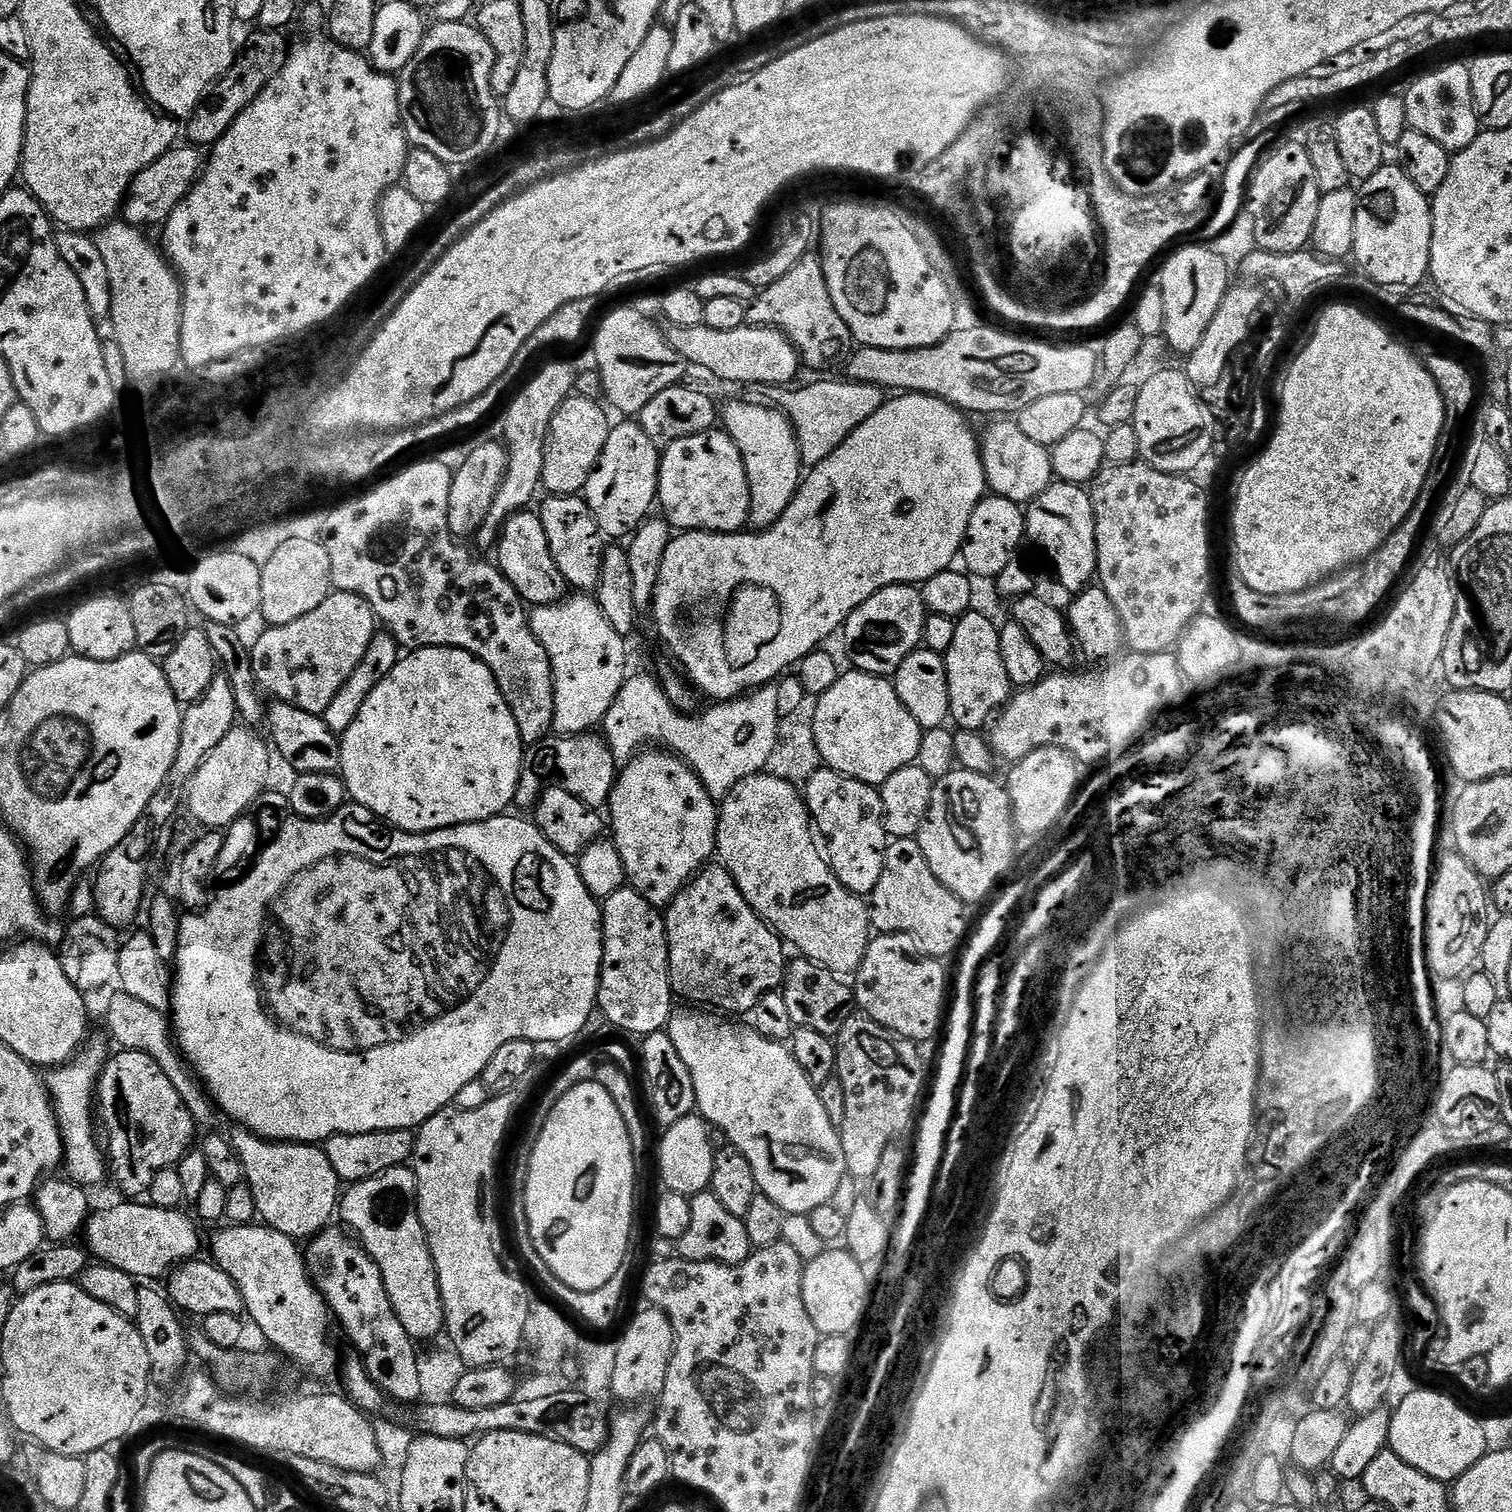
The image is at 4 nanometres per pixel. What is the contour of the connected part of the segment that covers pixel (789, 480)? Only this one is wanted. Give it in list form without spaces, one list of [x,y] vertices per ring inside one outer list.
[[[741,398],[730,401],[725,408],[723,405],[722,428],[734,446],[738,446],[738,454],[742,454],[742,462],[746,466],[750,486],[748,524],[756,530],[774,526],[778,518],[786,514],[786,506],[790,506],[802,479],[802,461],[792,423],[775,407],[751,404]]]

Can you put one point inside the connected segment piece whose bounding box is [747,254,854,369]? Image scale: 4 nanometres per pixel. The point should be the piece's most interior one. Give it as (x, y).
(799, 305)

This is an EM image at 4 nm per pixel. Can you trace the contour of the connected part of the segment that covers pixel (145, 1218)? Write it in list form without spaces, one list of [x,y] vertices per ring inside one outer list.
[[[151,1202],[124,1203],[128,1204],[93,1211],[84,1226],[83,1243],[99,1263],[126,1270],[137,1281],[156,1282],[159,1276],[160,1279],[167,1277],[177,1264],[199,1253],[196,1251],[200,1248],[200,1232],[196,1229],[197,1221],[189,1213],[188,1217],[184,1210],[155,1208]]]

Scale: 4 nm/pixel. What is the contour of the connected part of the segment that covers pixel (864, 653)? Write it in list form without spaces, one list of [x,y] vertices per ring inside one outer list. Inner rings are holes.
[[[895,584],[878,590],[878,594],[874,594],[866,602],[862,602],[862,606],[858,606],[858,610],[854,610],[848,615],[848,620],[843,626],[844,648],[848,651],[849,662],[852,663],[849,665],[857,672],[869,672],[875,676],[889,678],[895,677],[898,666],[902,666],[905,658],[921,647],[924,639],[925,615],[926,609],[919,587],[911,584]]]

